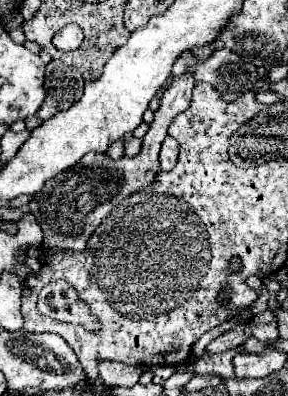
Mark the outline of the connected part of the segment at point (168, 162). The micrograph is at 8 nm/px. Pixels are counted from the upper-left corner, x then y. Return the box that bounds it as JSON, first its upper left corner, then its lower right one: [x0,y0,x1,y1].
[160,137,178,171]

